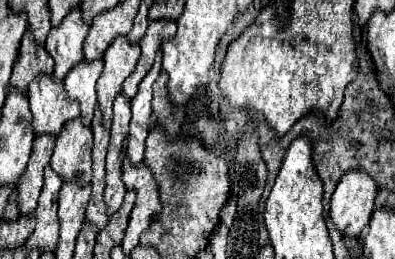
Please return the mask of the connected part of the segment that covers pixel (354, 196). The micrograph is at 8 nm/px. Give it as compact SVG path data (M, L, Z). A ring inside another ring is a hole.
M345 172L331 196L331 218L339 232L357 238L371 218L375 198L377 184L367 172Z

